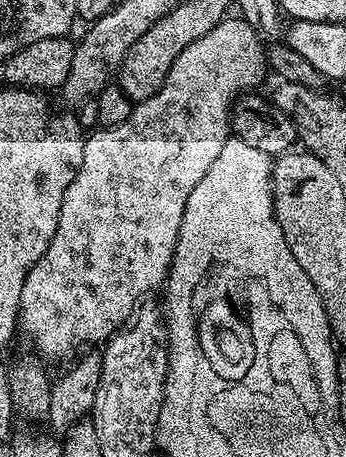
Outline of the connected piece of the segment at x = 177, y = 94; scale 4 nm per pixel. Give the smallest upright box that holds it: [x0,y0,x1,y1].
[18,17,266,359]

